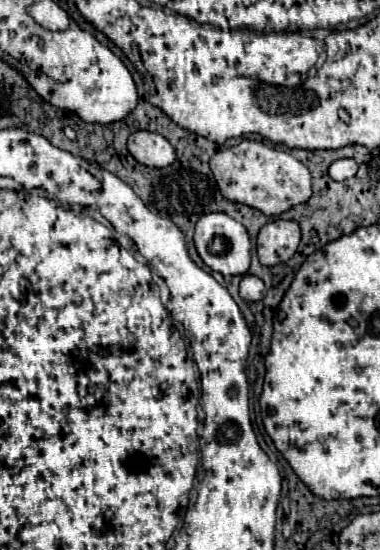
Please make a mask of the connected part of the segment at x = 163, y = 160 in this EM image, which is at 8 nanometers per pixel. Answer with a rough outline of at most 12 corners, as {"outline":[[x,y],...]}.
{"outline":[[135,131],[127,149],[139,163],[167,167],[175,149],[159,133]]}

